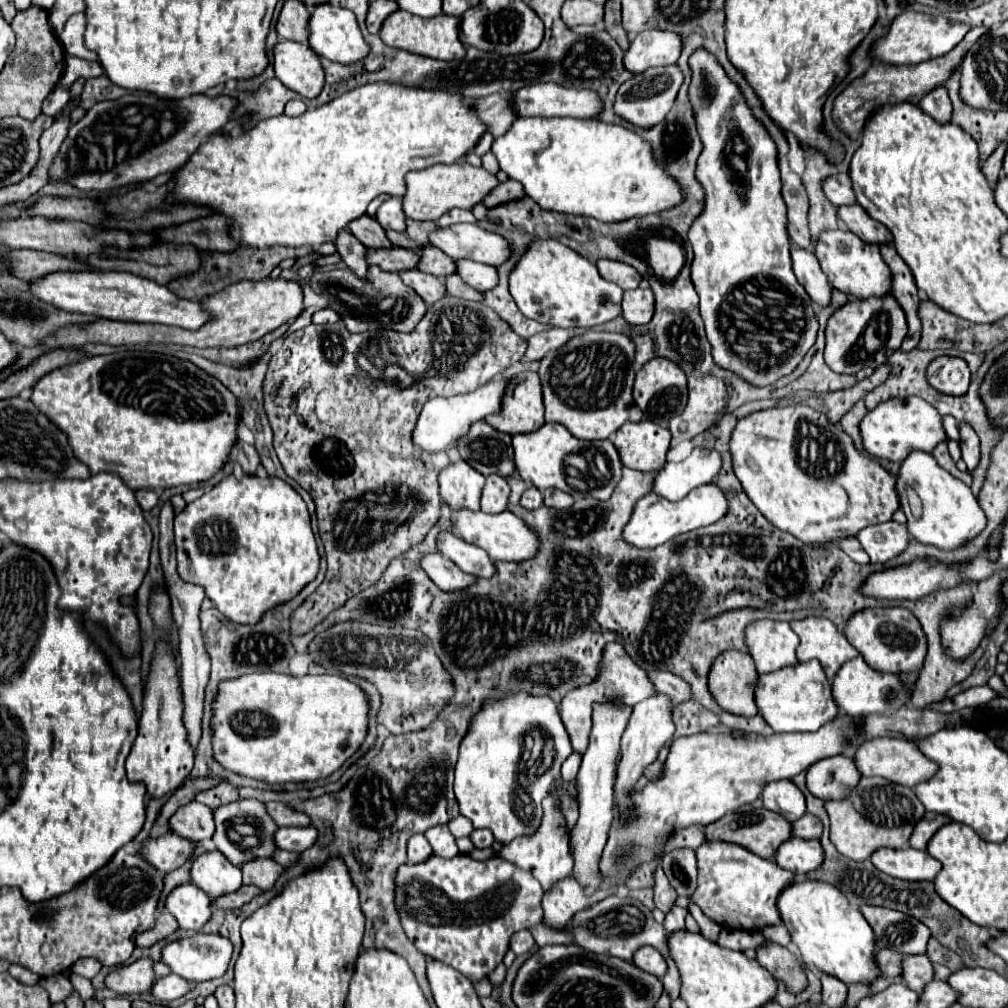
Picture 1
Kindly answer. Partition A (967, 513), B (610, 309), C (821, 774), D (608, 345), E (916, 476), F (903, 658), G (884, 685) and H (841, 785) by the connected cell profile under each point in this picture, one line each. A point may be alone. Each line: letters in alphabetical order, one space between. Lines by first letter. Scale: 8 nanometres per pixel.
A E
B
C H
D
F
G

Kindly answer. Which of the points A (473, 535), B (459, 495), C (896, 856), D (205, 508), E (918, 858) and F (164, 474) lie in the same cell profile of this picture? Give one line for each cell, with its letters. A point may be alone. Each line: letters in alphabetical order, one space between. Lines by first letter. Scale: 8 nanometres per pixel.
A
B
C E
D
F

